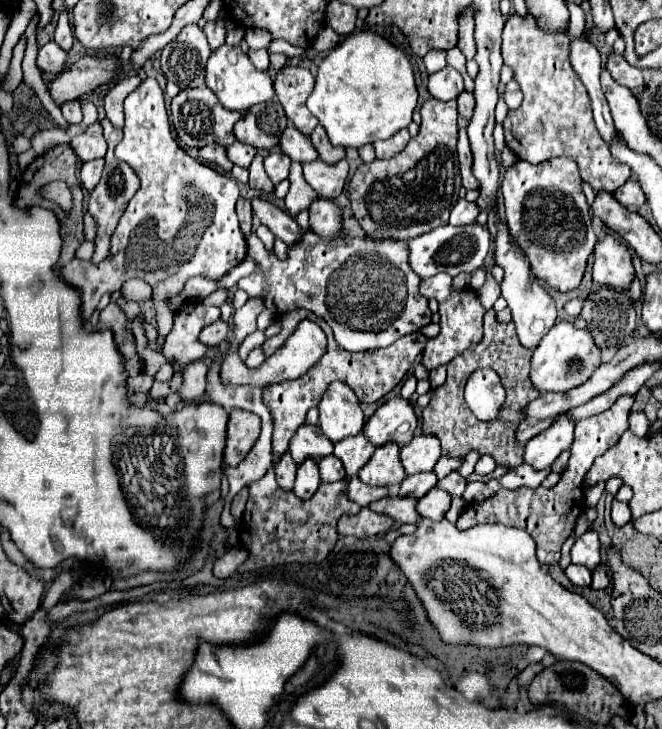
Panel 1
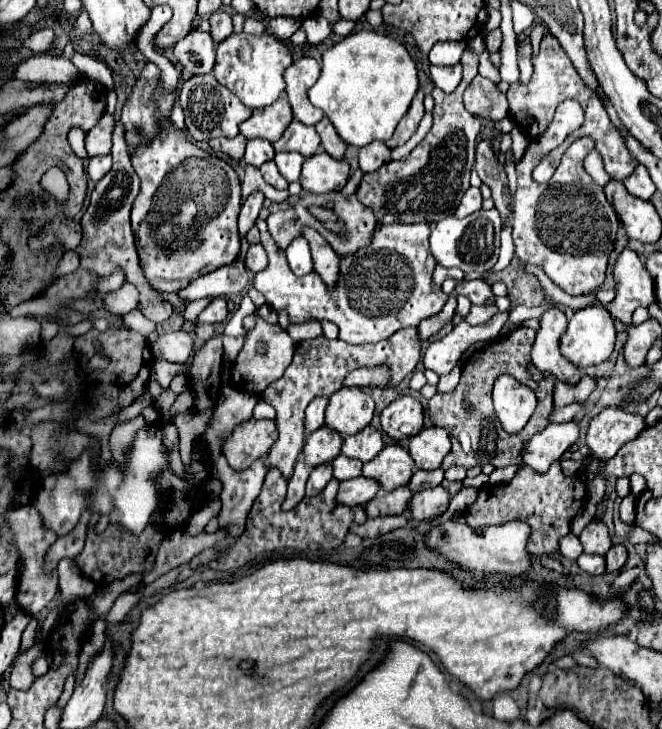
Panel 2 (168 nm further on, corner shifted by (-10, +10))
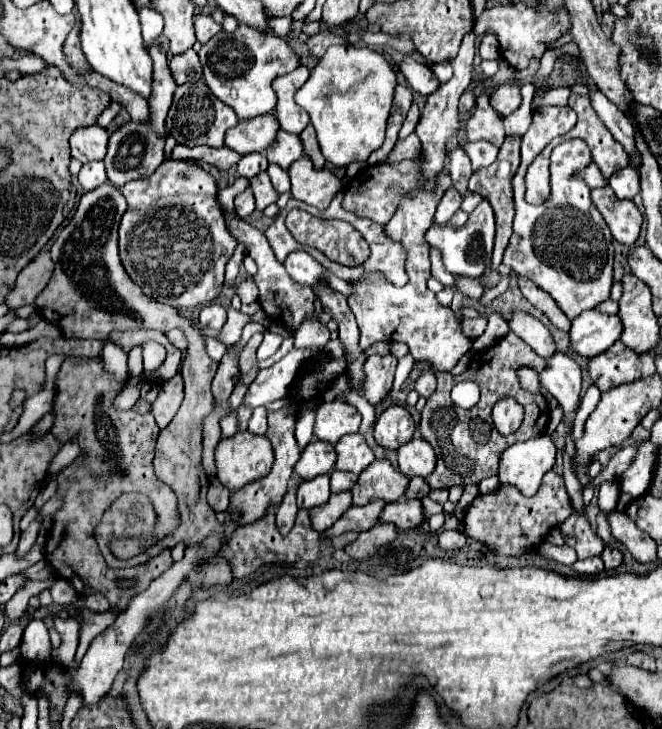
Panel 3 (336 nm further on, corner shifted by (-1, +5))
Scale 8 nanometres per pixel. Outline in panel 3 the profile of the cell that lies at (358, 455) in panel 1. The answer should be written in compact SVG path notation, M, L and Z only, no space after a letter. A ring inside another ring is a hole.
M351 433L339 439L339 443L335 445L337 451L337 463L335 469L341 471L351 471L351 473L361 473L365 467L369 467L375 459L373 451L369 449L369 445L365 443L363 435L359 433Z

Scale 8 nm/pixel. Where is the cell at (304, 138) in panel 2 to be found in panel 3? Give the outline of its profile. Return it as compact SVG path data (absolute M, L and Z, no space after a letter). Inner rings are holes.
M281 129L277 133L277 139L271 143L271 147L267 147L265 155L267 155L269 163L279 163L281 167L287 169L293 161L303 157L303 143L301 143L299 135L291 135Z

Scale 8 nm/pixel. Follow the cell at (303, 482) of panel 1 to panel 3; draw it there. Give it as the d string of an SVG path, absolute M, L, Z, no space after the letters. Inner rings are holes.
M317 475L309 481L303 481L297 489L297 505L299 509L313 509L325 503L331 495L329 475Z

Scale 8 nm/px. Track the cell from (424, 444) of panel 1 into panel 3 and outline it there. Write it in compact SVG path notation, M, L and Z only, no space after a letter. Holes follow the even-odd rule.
M411 439L399 447L399 471L407 477L429 477L435 469L435 451L425 439Z

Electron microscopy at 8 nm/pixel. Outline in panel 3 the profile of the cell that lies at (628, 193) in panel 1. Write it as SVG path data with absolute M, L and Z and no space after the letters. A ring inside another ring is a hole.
M629 165L611 175L609 185L619 199L633 199L639 193L639 171Z

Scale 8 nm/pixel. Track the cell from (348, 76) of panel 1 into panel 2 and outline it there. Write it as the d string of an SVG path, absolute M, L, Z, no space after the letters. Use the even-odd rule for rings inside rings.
M360 30L324 52L320 78L308 90L308 98L324 110L346 144L362 148L374 140L386 142L392 138L416 90L418 72L408 50L390 36Z

